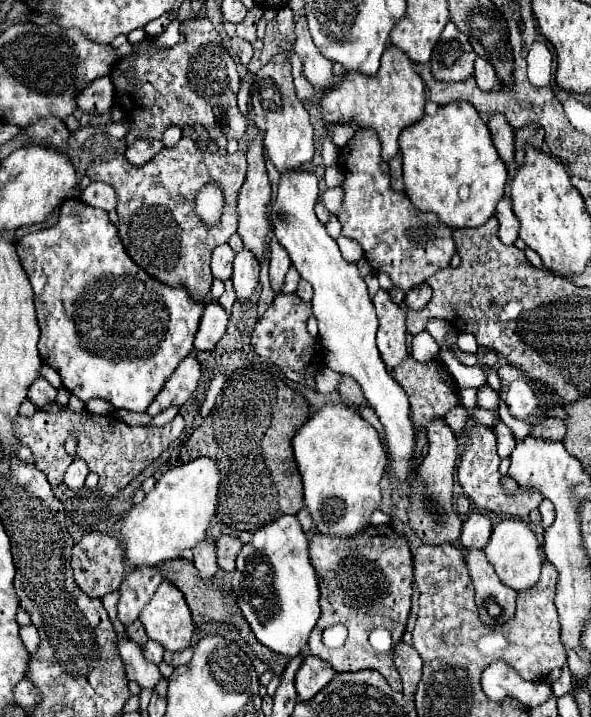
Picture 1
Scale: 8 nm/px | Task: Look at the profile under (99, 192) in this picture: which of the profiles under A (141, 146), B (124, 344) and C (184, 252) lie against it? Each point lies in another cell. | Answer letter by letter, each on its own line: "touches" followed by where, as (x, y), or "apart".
A: apart
B: touches (91, 205)
C: touches (113, 190)

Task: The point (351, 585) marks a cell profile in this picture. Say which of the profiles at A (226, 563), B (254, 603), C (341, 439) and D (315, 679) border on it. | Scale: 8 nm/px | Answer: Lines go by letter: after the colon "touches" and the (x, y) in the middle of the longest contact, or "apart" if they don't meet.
A: apart
B: touches (317, 588)
C: touches (341, 535)
D: touches (323, 660)

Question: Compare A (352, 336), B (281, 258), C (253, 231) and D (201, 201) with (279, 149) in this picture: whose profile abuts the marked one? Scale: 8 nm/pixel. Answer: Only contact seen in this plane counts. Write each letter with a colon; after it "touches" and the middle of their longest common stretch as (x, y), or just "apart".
A: touches (291, 172)
B: apart
C: touches (263, 137)
D: apart

